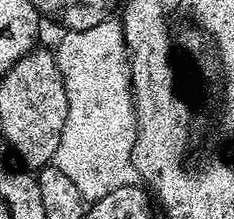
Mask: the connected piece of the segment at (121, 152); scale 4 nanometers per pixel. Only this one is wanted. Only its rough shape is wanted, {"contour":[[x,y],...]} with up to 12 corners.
{"contour":[[123,23],[54,48],[68,109],[54,164],[86,202],[136,184]]}

